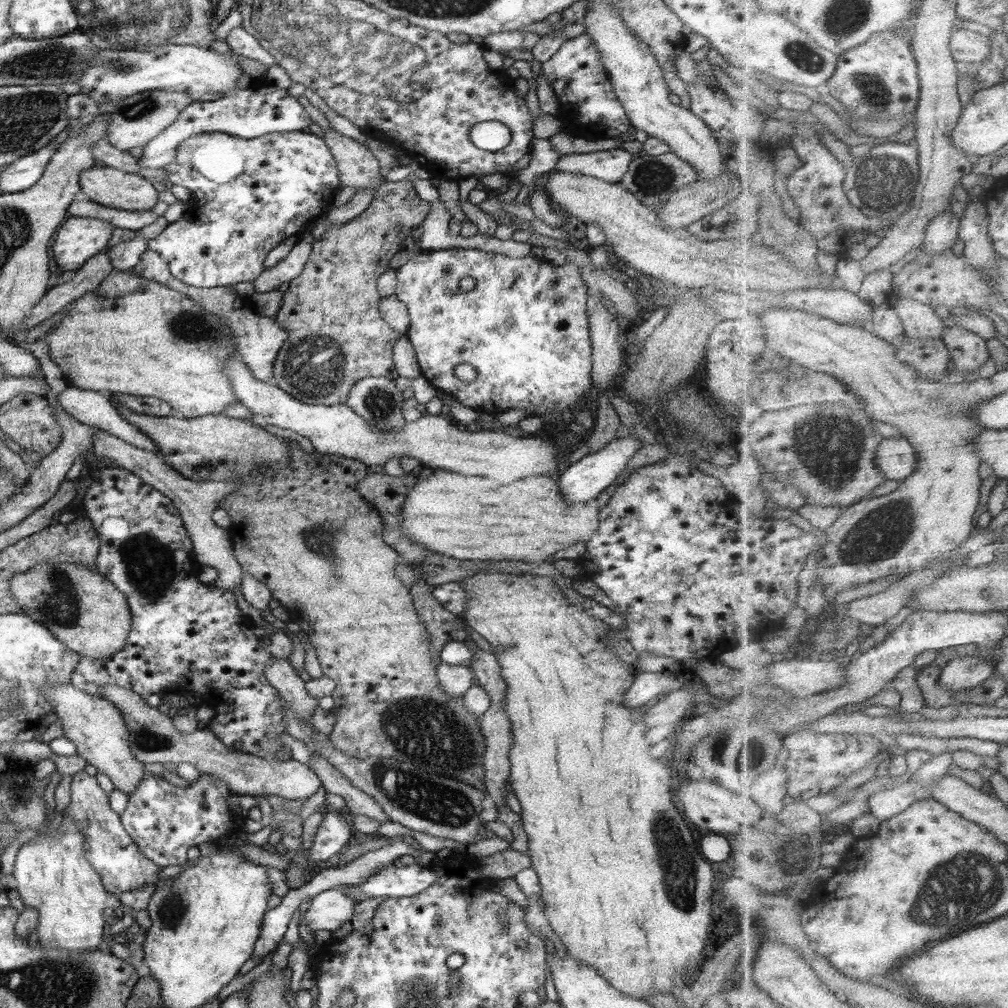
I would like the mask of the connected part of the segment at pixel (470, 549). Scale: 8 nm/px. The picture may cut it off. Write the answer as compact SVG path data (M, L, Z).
M452 472L434 474L426 480L418 480L402 504L400 528L416 544L426 546L430 552L440 552L458 560L524 560L542 562L548 554L554 554L578 541L588 542L590 536L598 533L601 524L600 508L597 500L590 499L582 504L564 502L558 492L558 478L548 475L534 475L524 480L516 480L508 486L500 486L488 478L462 476Z

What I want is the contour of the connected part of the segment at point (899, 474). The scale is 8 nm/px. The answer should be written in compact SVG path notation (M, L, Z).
M906 437L885 438L876 458L882 473L892 480L904 481L918 470L918 449Z

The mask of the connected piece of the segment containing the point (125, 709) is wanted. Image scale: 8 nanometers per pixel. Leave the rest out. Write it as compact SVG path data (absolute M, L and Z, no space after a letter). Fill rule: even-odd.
M109 684L101 686L101 698L115 704L130 732L131 754L142 764L180 762L192 764L199 773L220 777L228 789L242 795L274 795L288 800L307 800L320 790L321 778L307 765L298 760L265 760L258 756L237 752L228 748L212 731L207 728L196 729L190 734L180 732L168 715L160 712L144 701L140 694L122 686Z

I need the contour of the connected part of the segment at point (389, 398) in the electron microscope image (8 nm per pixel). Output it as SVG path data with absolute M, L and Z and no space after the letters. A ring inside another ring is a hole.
M373 376L357 380L345 403L368 423L394 431L406 422L401 412L405 398L395 381Z

